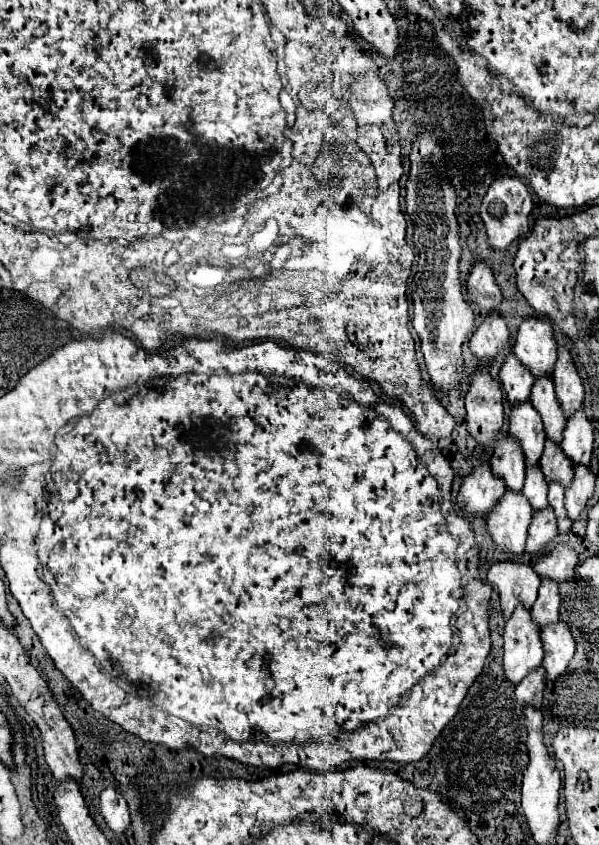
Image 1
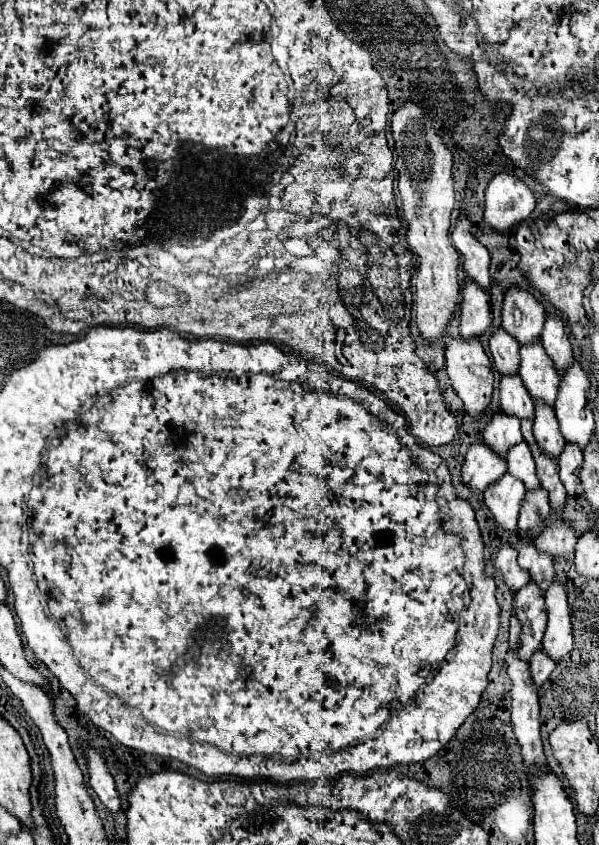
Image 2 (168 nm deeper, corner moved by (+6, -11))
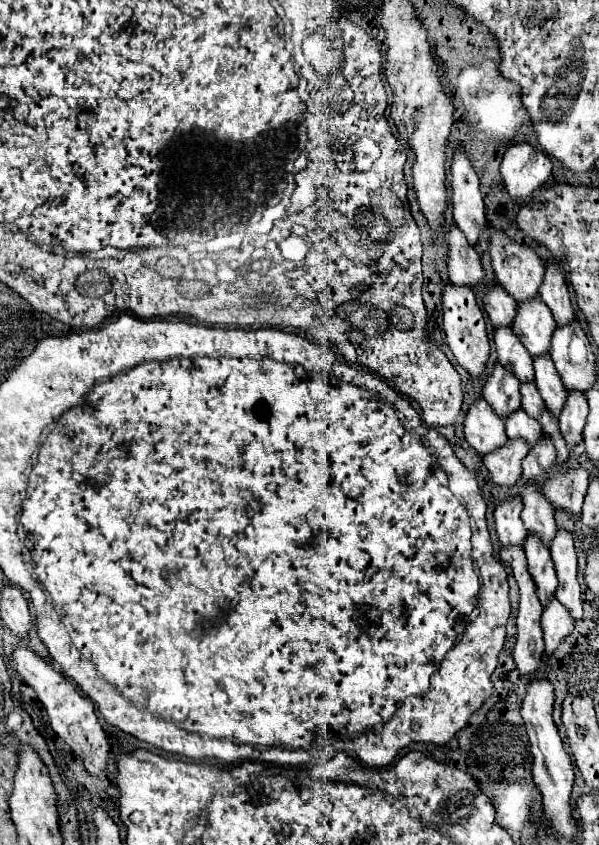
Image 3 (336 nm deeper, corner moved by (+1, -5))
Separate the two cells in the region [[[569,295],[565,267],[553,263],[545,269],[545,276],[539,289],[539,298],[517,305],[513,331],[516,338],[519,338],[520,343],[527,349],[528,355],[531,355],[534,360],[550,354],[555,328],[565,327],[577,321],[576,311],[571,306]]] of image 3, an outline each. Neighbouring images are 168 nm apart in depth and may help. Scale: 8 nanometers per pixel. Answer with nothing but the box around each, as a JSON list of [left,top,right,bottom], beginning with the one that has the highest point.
[[539,263,577,327],[513,298,557,360]]

